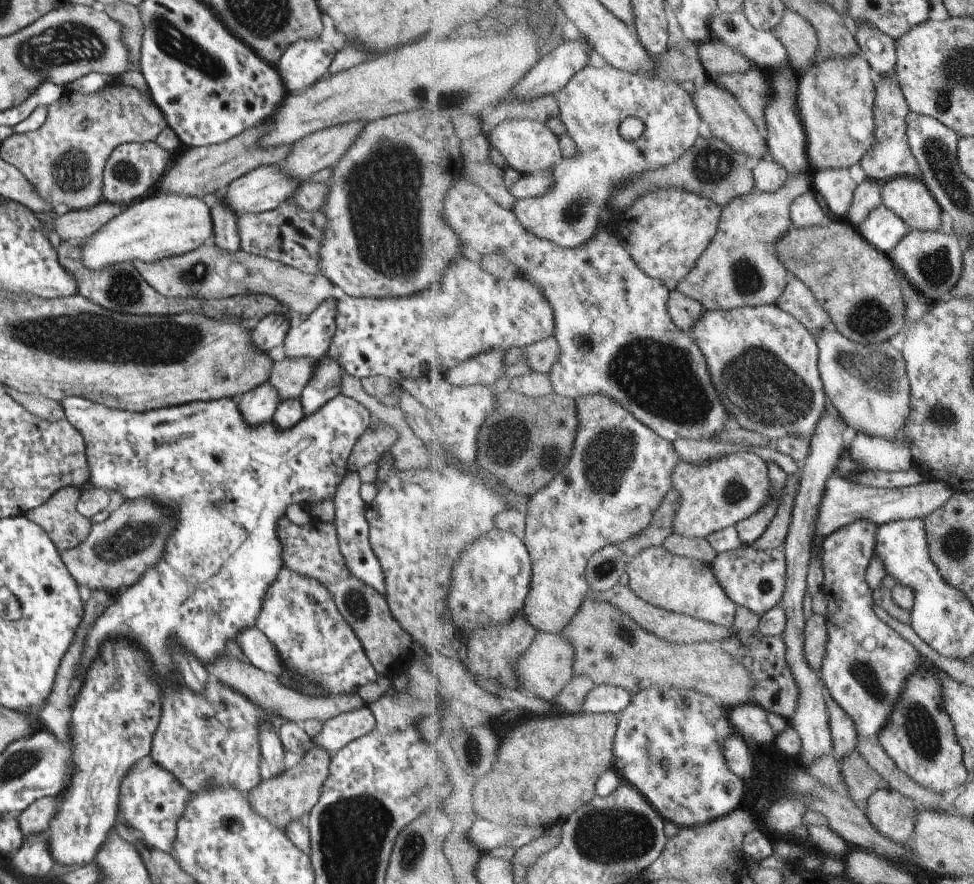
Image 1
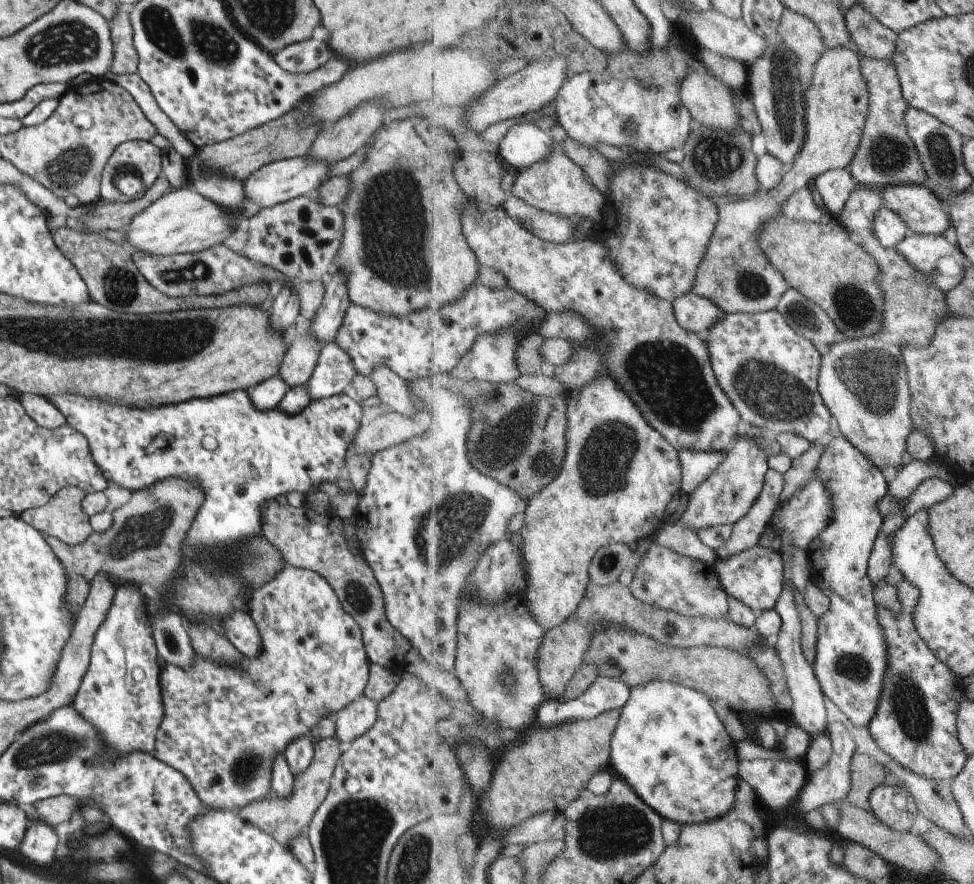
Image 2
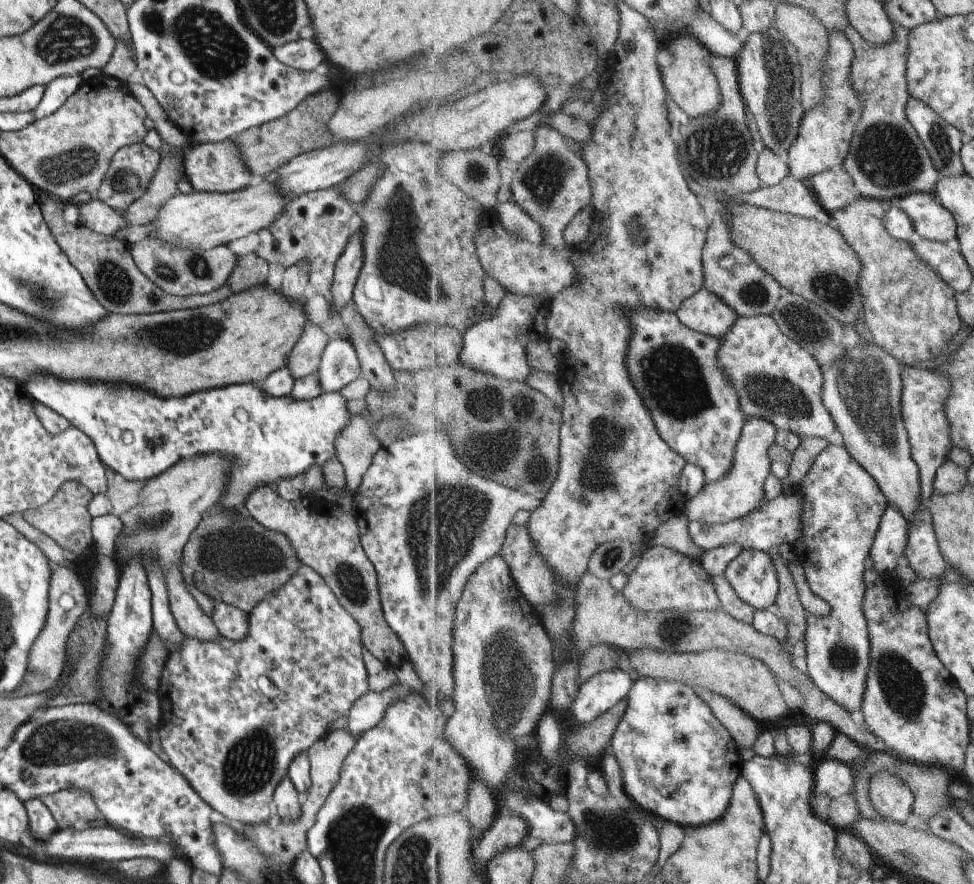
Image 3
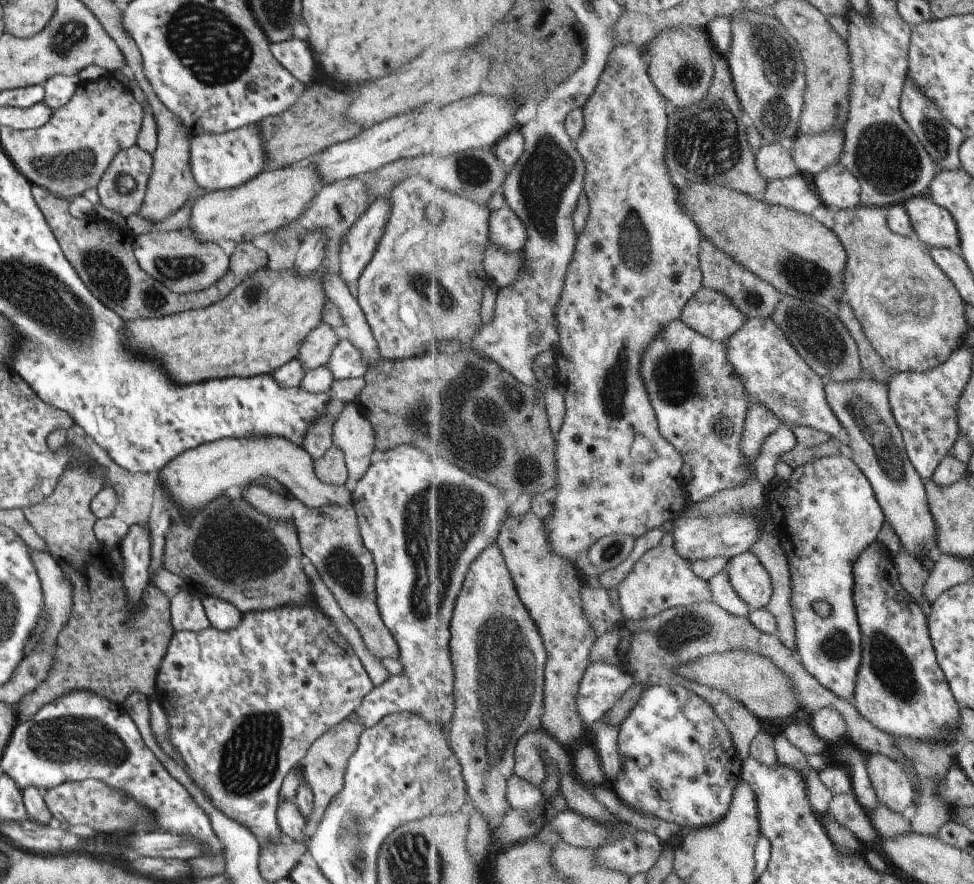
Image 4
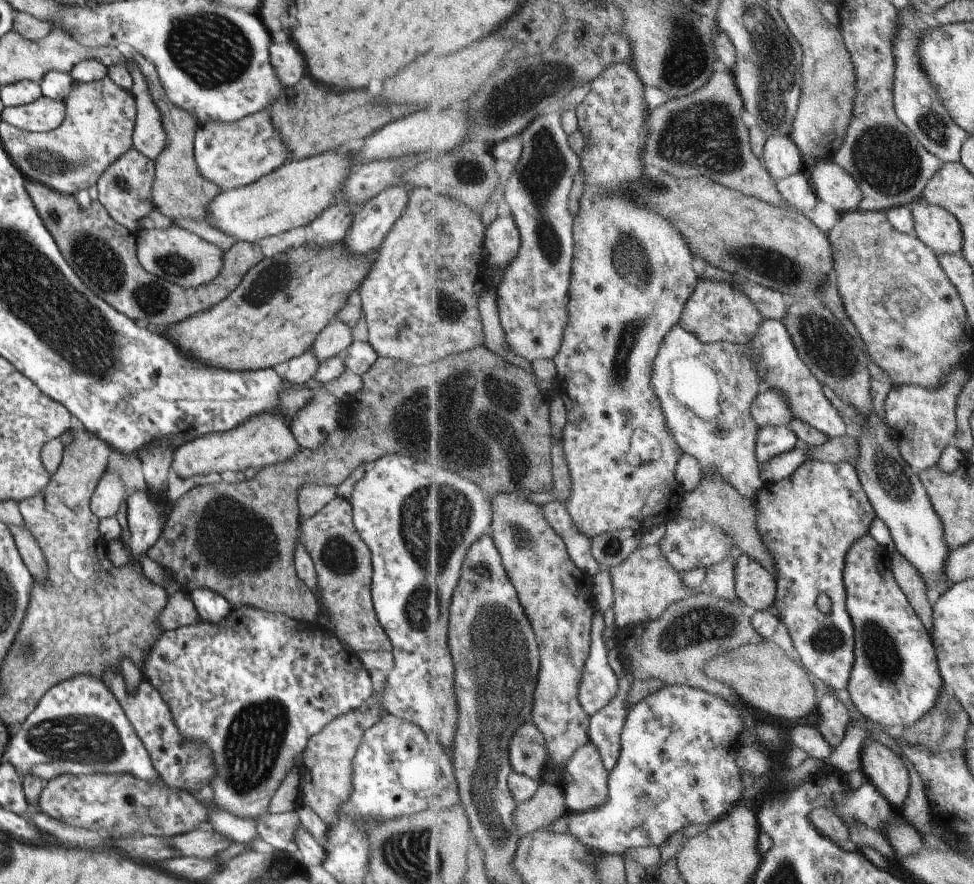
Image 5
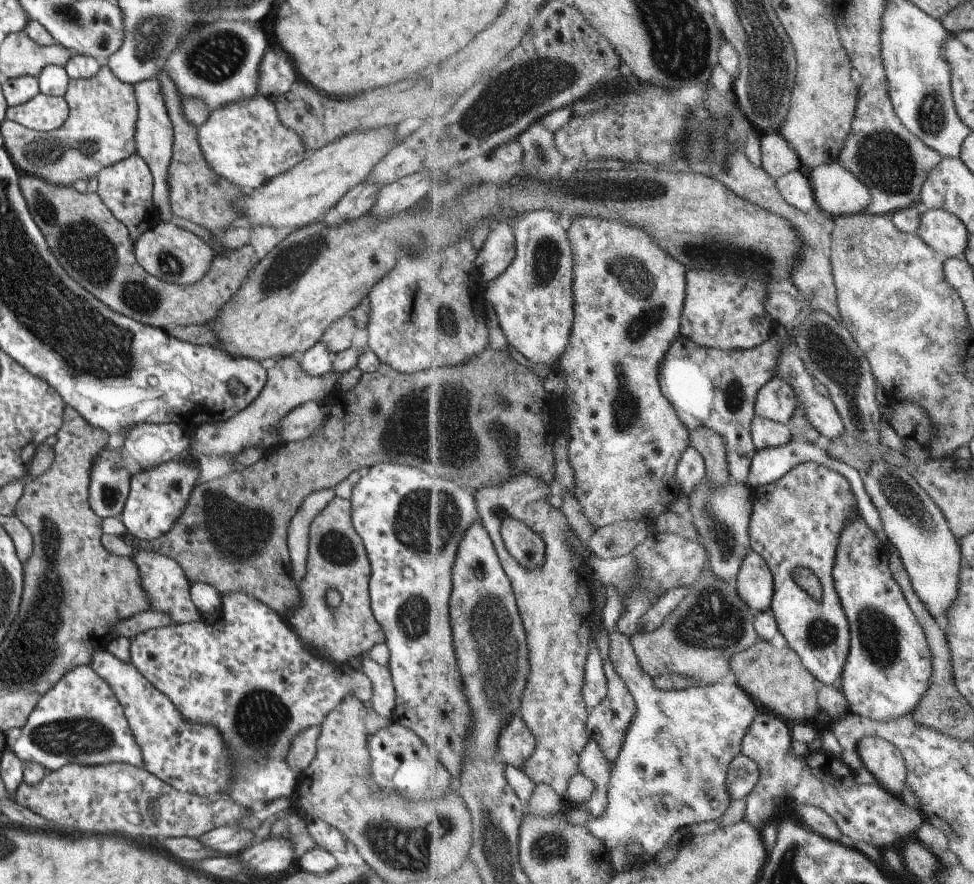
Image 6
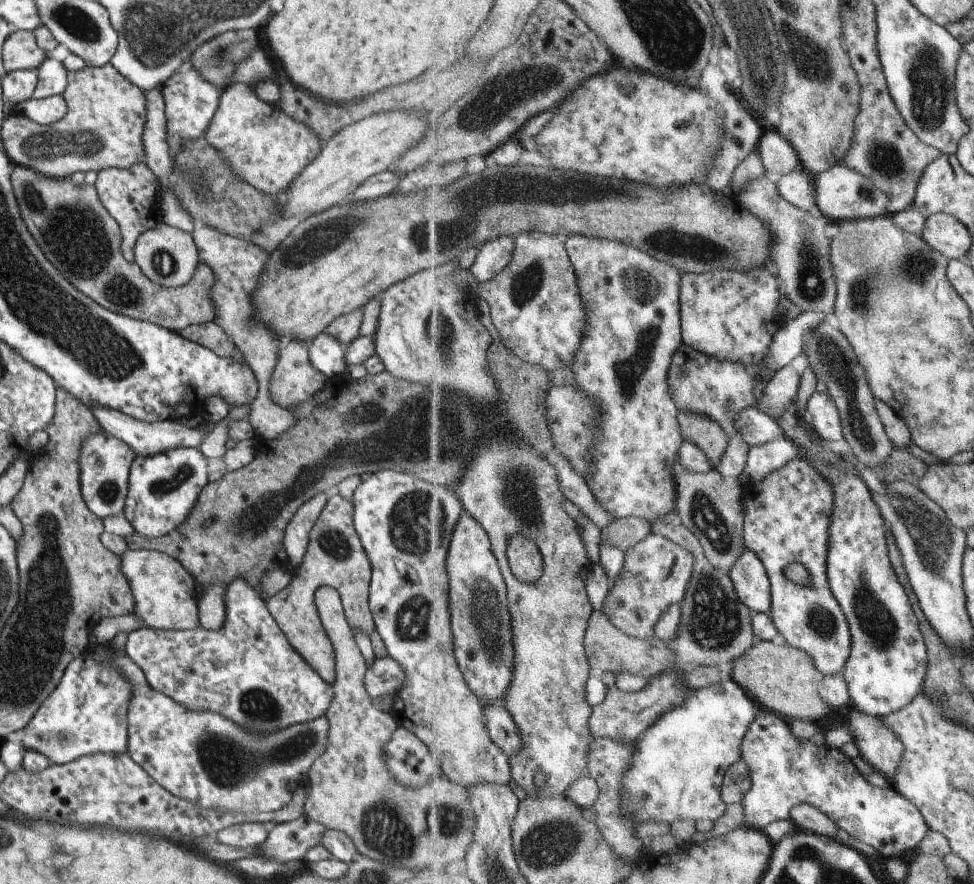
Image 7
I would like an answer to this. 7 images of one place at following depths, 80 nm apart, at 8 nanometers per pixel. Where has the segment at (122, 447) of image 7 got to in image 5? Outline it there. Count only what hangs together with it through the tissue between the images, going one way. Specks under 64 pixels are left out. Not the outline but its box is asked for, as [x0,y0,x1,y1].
[90,470,124,518]

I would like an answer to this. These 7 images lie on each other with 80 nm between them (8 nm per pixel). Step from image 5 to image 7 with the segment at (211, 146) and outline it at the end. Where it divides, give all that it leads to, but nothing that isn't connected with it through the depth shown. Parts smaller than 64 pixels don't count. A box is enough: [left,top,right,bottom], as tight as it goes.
[203,84,322,198]

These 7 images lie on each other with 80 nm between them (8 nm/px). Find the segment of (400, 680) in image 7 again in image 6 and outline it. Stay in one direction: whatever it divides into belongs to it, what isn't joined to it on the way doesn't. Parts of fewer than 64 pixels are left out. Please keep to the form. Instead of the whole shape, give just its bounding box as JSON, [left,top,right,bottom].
[128,591,371,812]

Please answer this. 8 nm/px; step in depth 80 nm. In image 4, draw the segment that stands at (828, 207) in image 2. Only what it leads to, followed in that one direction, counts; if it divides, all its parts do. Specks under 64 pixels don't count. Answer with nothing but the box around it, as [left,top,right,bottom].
[814,163,861,210]

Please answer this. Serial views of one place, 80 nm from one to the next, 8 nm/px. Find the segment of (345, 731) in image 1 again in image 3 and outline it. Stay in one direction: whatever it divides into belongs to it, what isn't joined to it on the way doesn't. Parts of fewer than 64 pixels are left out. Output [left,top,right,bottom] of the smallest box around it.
[343,412,546,738]

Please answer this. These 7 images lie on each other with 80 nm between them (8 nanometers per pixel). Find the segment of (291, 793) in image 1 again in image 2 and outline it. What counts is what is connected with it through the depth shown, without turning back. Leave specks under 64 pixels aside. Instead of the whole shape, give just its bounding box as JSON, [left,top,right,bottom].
[238,736,341,850]

